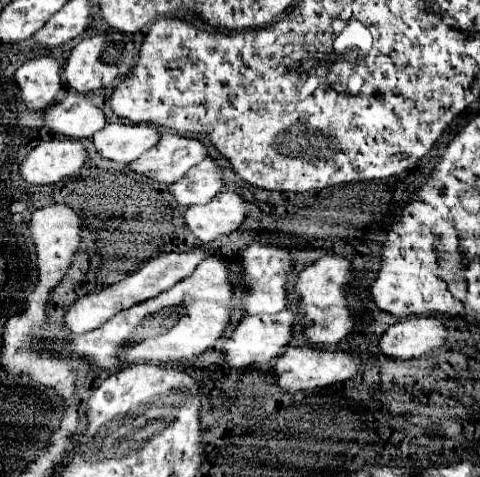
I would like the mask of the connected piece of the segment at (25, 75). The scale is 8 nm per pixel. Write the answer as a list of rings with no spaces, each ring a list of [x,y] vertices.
[[[38,57],[26,61],[18,71],[16,71],[16,81],[20,85],[22,97],[30,109],[44,109],[48,107],[58,91],[62,89],[62,69],[64,69],[64,59],[62,57]]]

